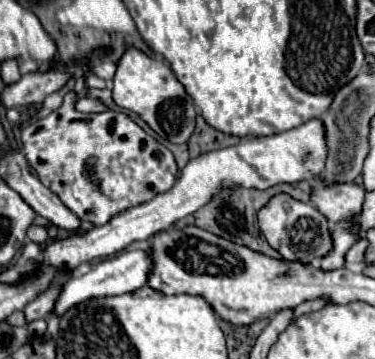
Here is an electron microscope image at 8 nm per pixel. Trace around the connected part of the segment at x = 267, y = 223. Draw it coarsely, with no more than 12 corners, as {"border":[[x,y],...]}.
{"border":[[287,194],[259,210],[283,260],[311,264],[333,248],[327,218]]}

